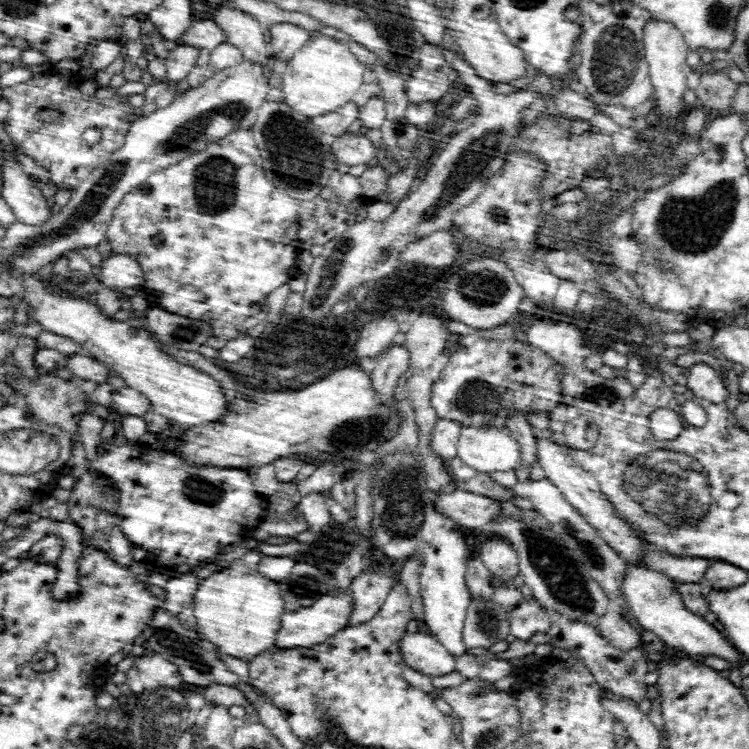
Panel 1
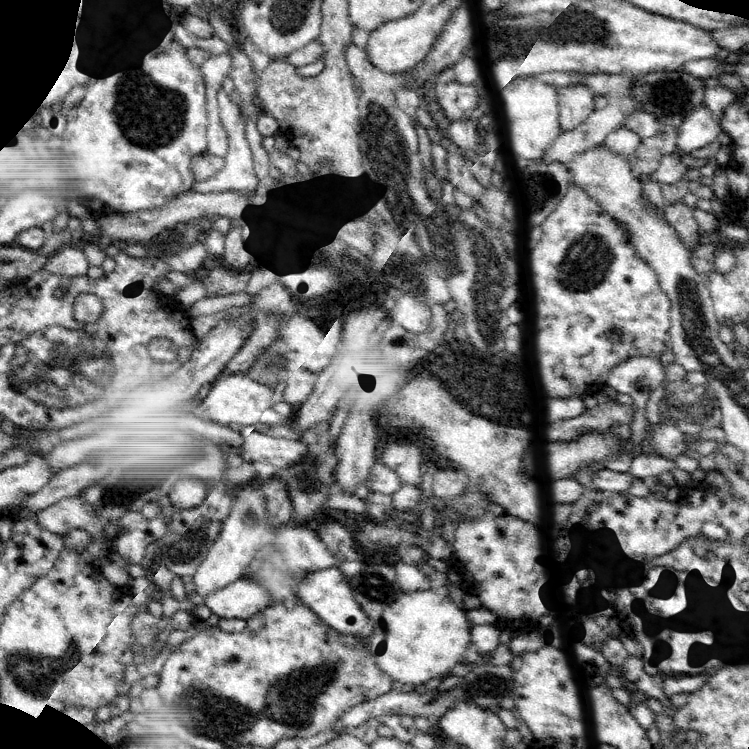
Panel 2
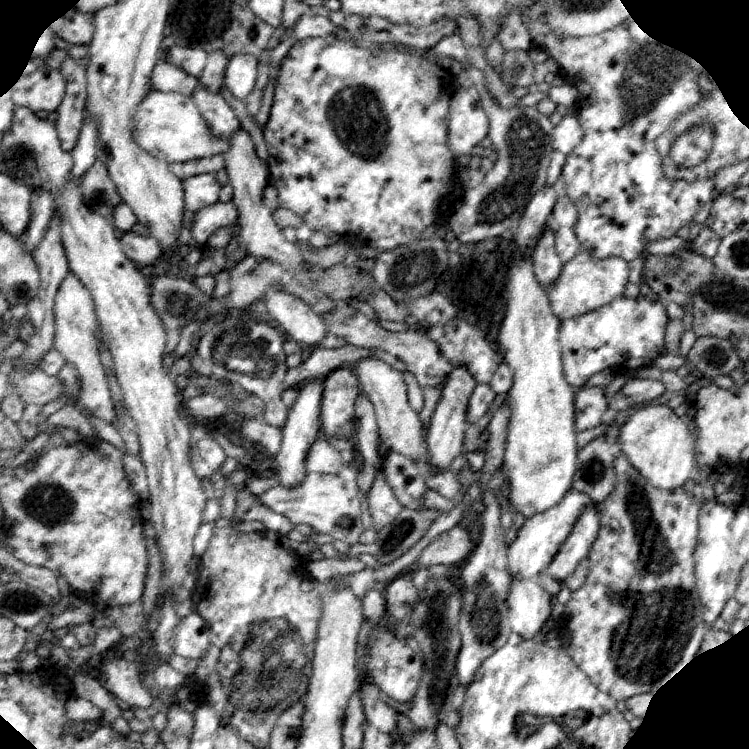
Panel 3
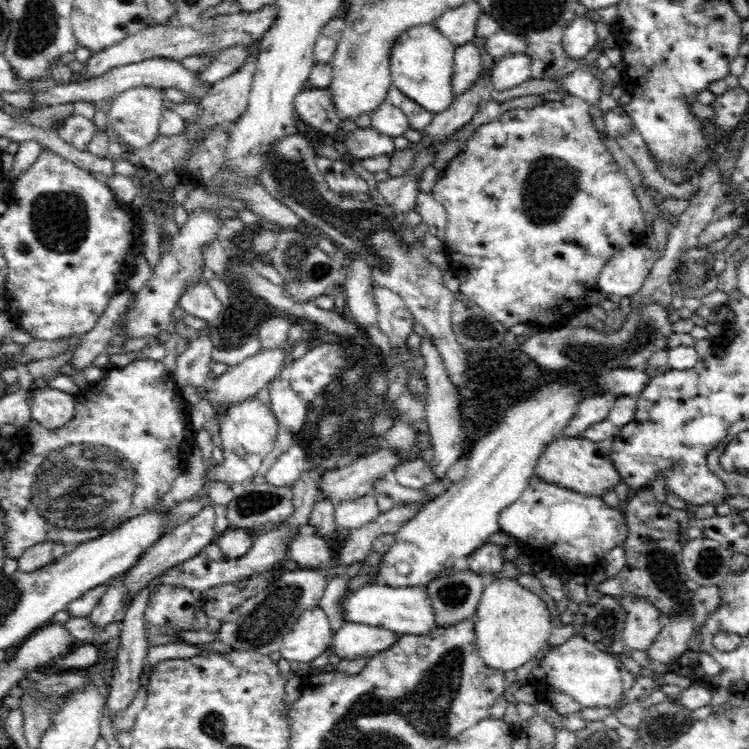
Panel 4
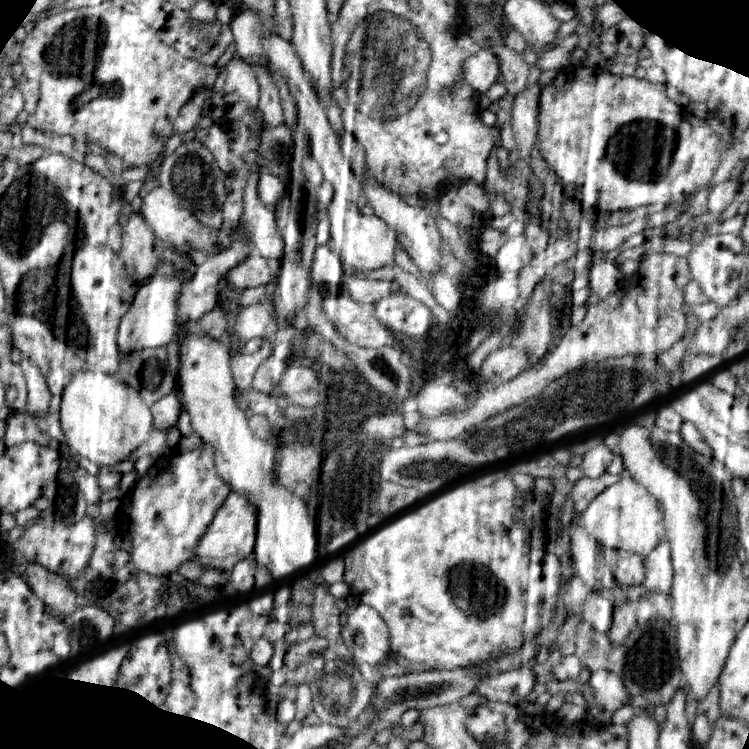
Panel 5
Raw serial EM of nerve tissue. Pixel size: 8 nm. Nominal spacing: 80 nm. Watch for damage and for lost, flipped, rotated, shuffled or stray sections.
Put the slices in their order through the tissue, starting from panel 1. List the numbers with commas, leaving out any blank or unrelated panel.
1, 2, 5, 4, 3

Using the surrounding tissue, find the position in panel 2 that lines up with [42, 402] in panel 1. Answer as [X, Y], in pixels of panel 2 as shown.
[655, 528]

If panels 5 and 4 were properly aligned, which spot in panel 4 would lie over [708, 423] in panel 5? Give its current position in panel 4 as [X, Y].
[306, 31]

